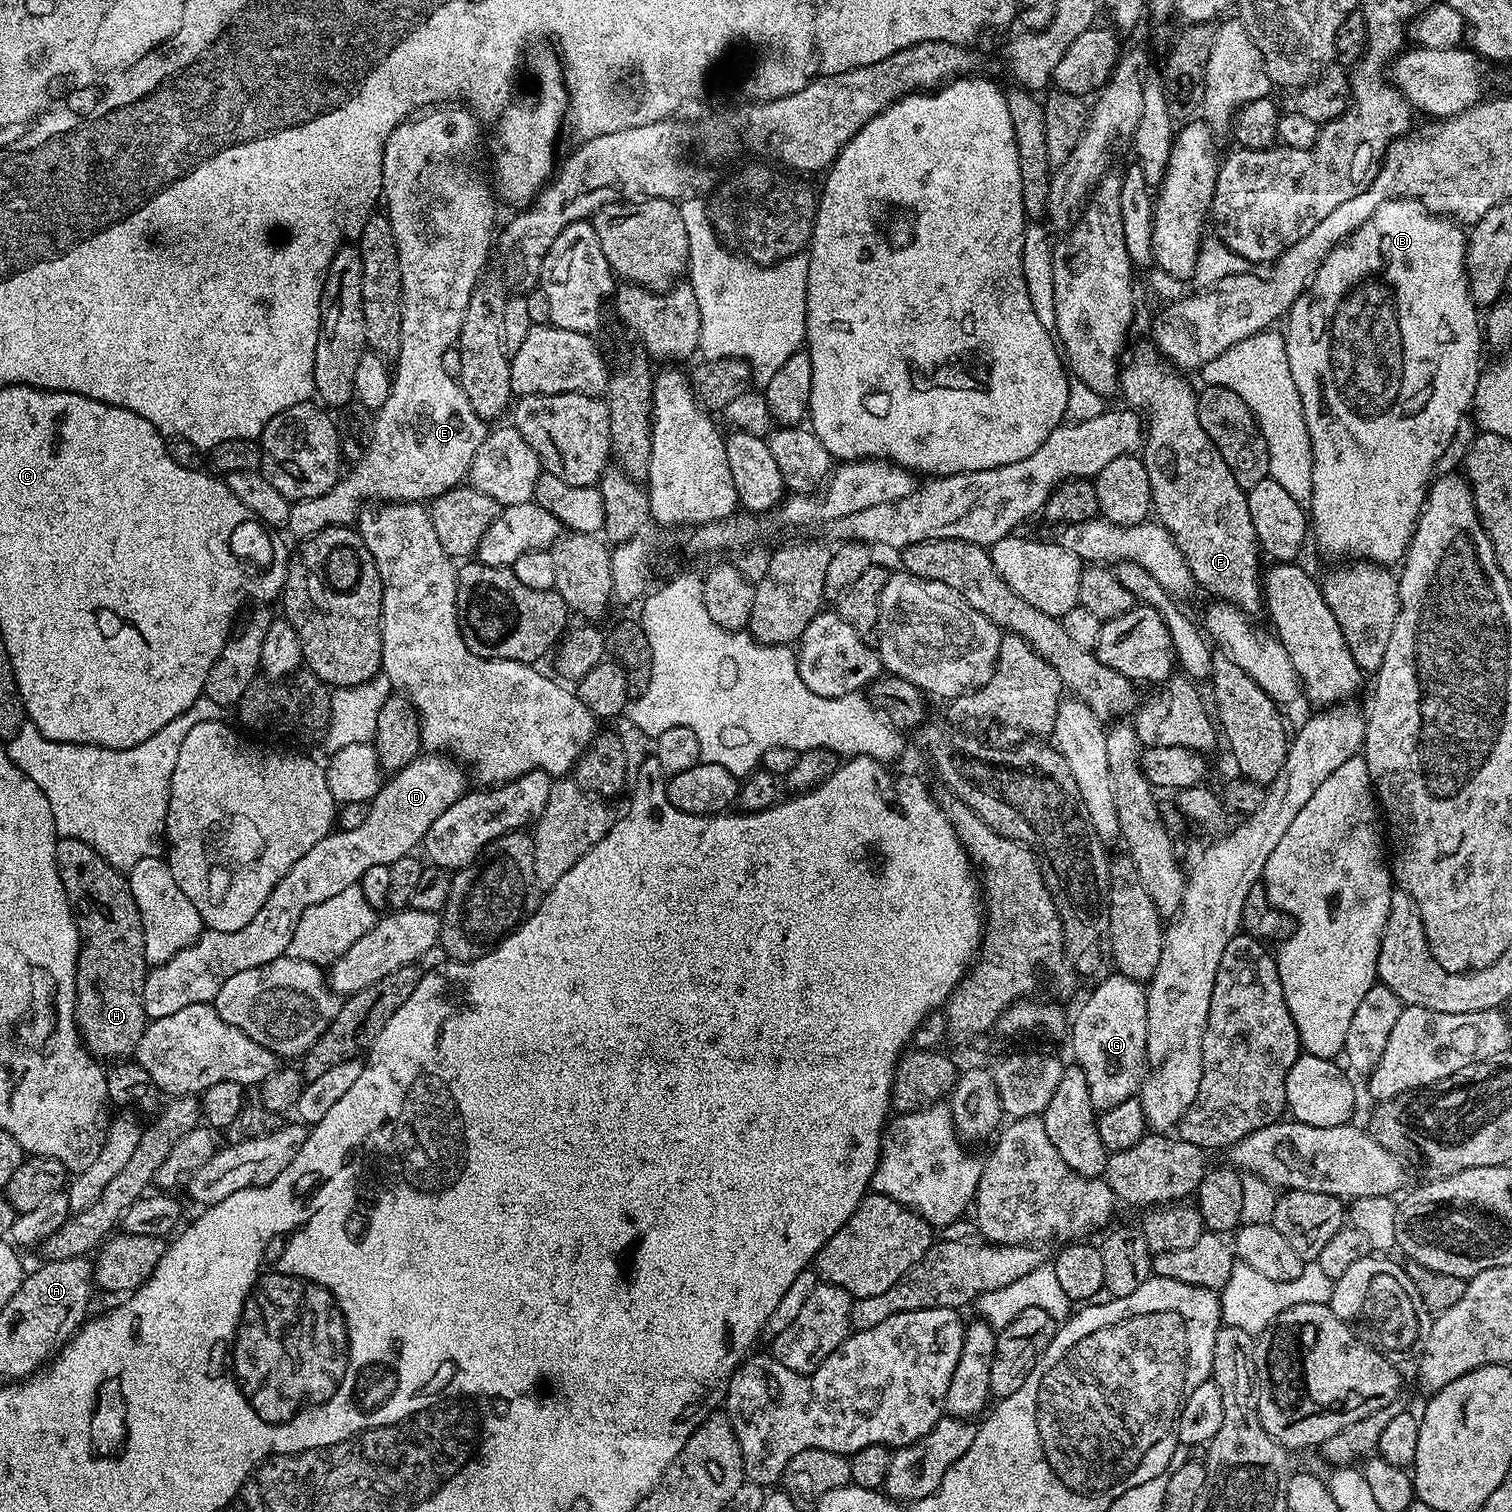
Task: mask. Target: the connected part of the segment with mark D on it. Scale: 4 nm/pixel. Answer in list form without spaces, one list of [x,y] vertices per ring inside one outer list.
[[[421,754],[410,766],[395,773],[389,779],[392,781],[389,784],[387,781],[368,804],[366,819],[355,830],[333,830],[326,838],[314,842],[314,846],[290,866],[278,886],[274,886],[270,898],[262,902],[262,910],[258,910],[242,930],[205,930],[186,950],[178,950],[170,962],[155,965],[144,980],[145,1017],[153,1021],[182,1010],[182,1006],[212,1004],[218,990],[222,990],[223,984],[234,978],[234,974],[254,970],[254,966],[266,966],[266,962],[285,955],[290,938],[294,938],[298,918],[302,918],[310,906],[318,906],[318,902],[326,902],[326,898],[334,898],[334,894],[342,894],[342,890],[359,884],[370,866],[388,866],[398,862],[398,858],[413,855],[421,847],[435,820],[469,791],[469,777],[466,772],[464,777],[463,771],[465,769],[451,755]]]

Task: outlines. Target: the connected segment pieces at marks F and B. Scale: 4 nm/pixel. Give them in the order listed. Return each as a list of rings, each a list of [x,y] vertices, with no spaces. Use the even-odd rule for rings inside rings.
[[[1145,342],[1134,348],[1131,349],[1132,357],[1130,352],[1121,367],[1118,392],[1121,397],[1124,395],[1129,409],[1146,417],[1142,459],[1146,474],[1150,474],[1155,519],[1174,538],[1186,566],[1192,572],[1193,581],[1199,587],[1201,584],[1214,595],[1212,597],[1255,614],[1262,608],[1262,549],[1254,530],[1254,521],[1250,519],[1248,493],[1238,486],[1238,482],[1234,482],[1234,474],[1230,474],[1230,466],[1226,466],[1222,454],[1218,454],[1218,446],[1214,446],[1214,442],[1210,442],[1210,434],[1202,430],[1202,422],[1198,422],[1196,413],[1197,393],[1192,392],[1191,386],[1180,377],[1183,375],[1166,363],[1155,344]]]
[[[1415,198],[1388,200],[1356,232],[1351,232],[1341,240],[1332,253],[1320,263],[1304,293],[1295,300],[1286,313],[1288,332],[1283,333],[1286,342],[1286,358],[1290,358],[1290,374],[1298,394],[1302,398],[1306,430],[1312,439],[1312,502],[1310,524],[1314,529],[1316,544],[1328,556],[1355,558],[1360,562],[1375,562],[1381,566],[1403,561],[1412,532],[1416,529],[1416,519],[1424,508],[1428,490],[1437,471],[1436,463],[1444,456],[1444,451],[1452,444],[1460,419],[1472,406],[1472,395],[1482,375],[1480,368],[1480,344],[1482,348],[1482,316],[1468,289],[1468,275],[1464,269],[1464,255],[1468,249],[1466,232],[1457,221],[1438,216],[1428,211]]]

